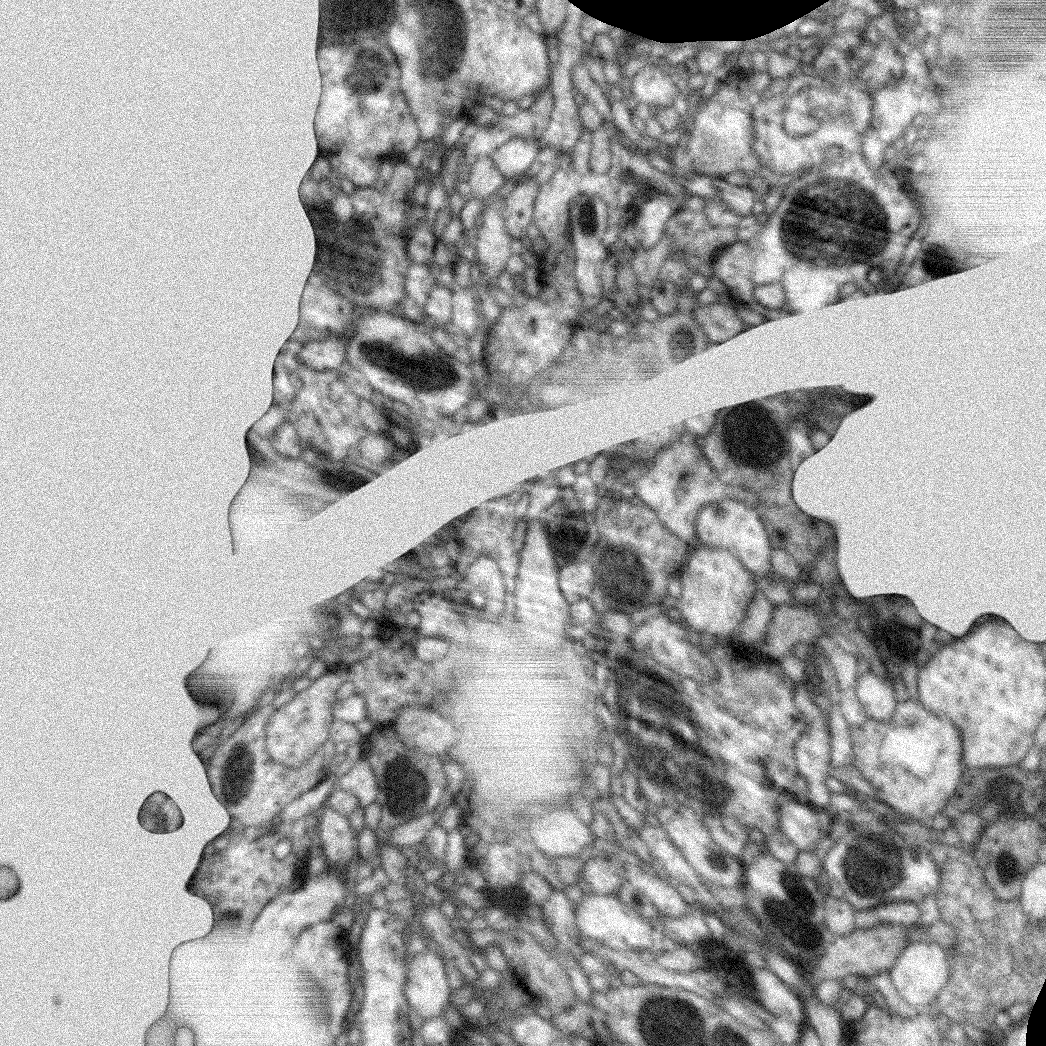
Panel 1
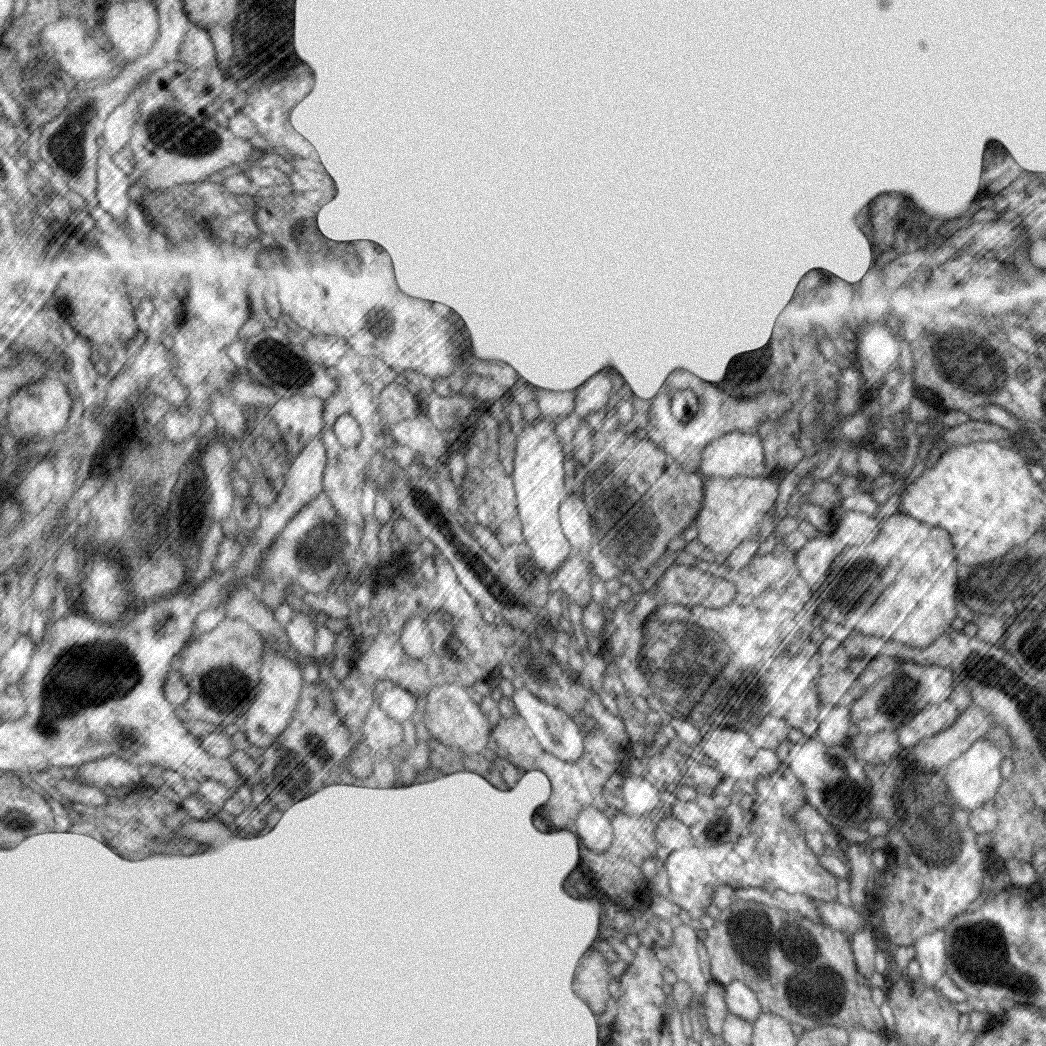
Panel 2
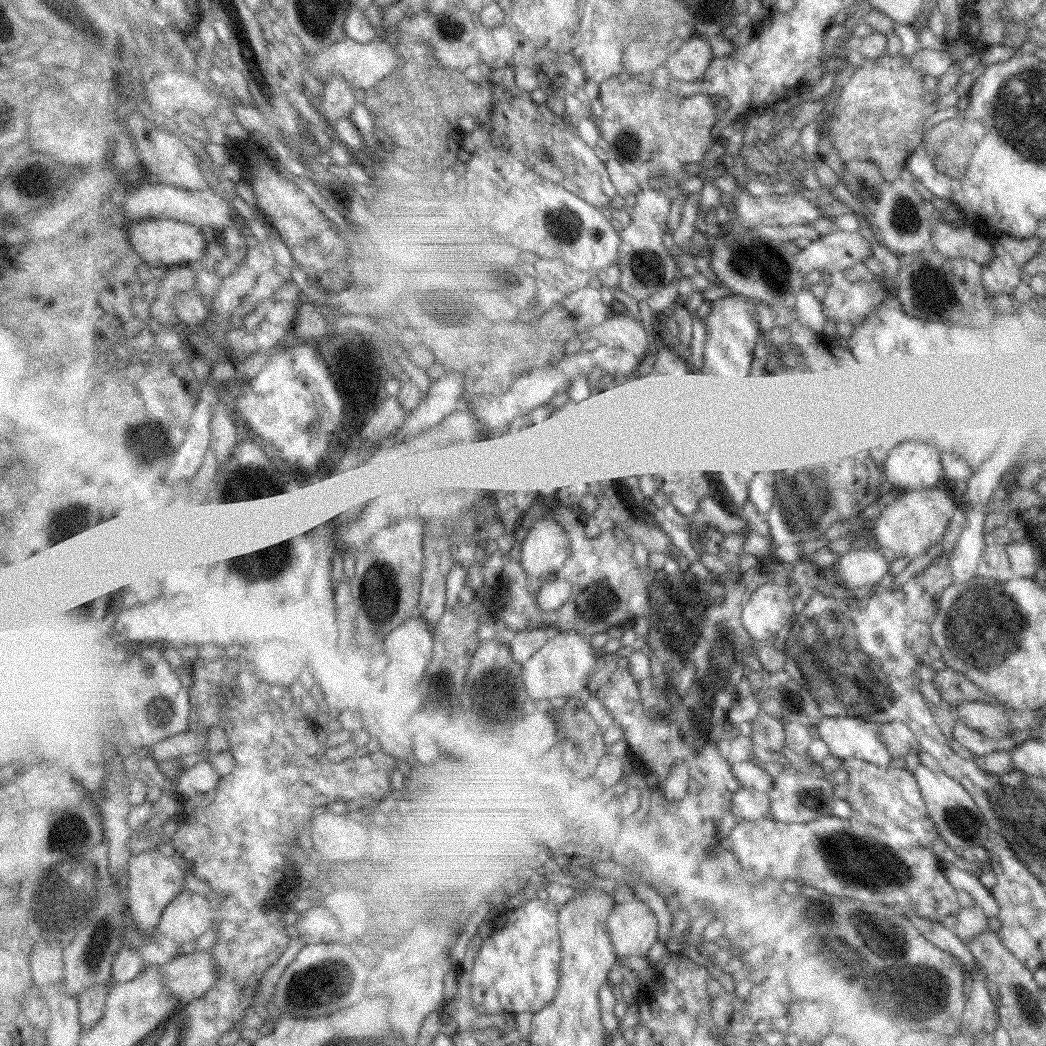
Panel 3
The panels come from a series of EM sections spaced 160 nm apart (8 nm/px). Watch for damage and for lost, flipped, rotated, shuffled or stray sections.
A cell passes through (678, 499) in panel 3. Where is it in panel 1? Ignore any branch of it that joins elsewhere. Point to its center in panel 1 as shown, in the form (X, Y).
(489, 531)

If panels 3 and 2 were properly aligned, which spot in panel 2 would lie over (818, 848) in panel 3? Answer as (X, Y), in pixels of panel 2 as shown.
(740, 867)

